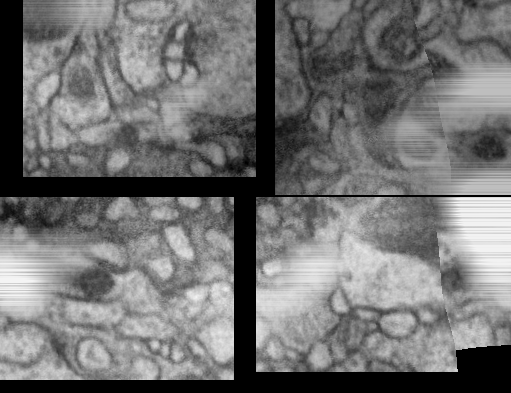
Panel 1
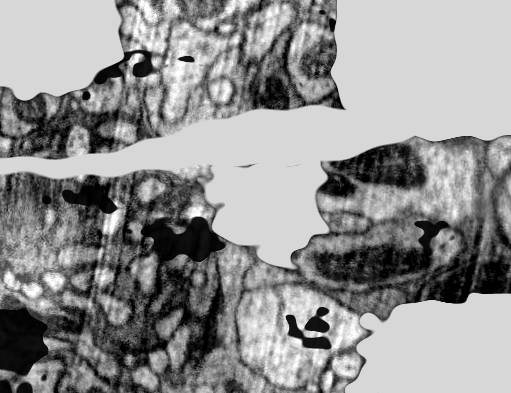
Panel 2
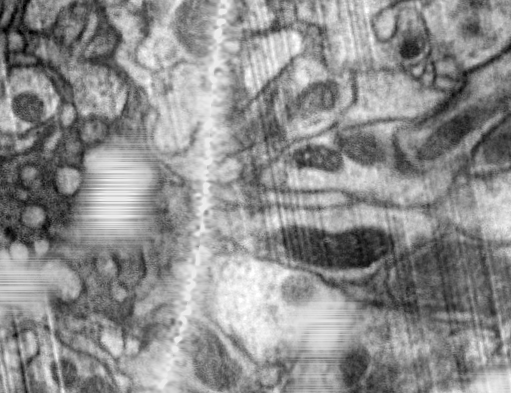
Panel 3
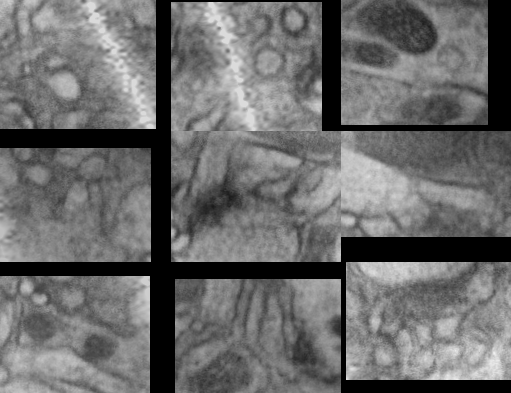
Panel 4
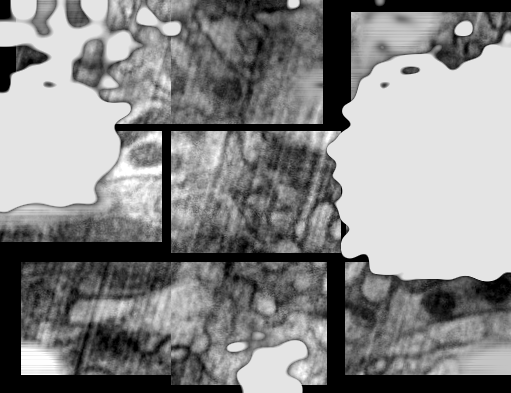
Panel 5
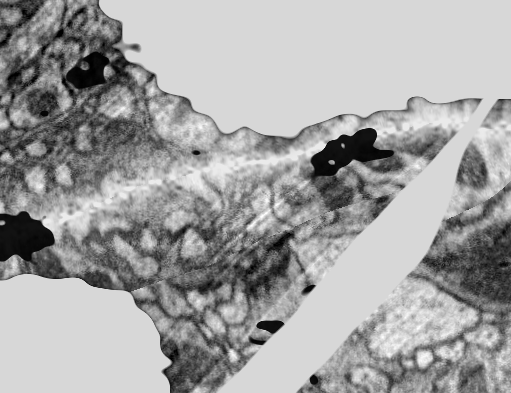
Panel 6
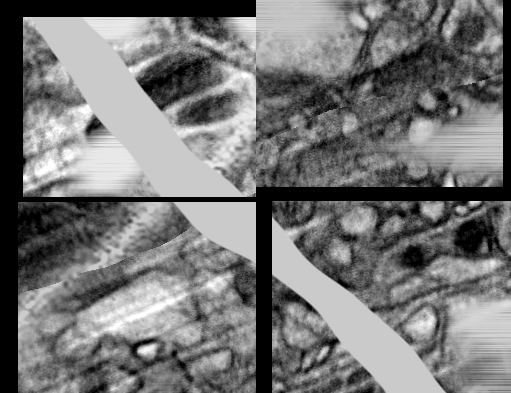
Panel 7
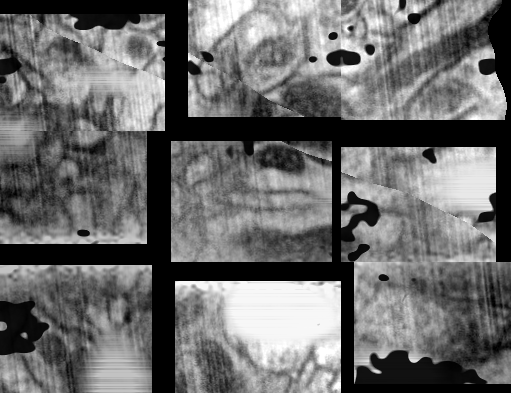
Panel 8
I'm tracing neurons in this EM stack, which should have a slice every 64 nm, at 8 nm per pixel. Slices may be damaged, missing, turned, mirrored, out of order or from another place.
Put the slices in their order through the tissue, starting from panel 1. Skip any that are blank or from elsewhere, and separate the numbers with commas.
1, 5, 4, 7, 6, 2, 8, 3

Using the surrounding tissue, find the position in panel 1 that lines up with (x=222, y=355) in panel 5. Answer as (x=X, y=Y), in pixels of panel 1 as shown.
(x=316, y=316)

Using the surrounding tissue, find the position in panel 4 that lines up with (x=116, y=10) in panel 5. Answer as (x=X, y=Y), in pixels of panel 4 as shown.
(x=310, y=322)

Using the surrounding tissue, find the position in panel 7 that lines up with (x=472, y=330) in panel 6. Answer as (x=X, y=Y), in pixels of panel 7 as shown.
(x=93, y=329)

